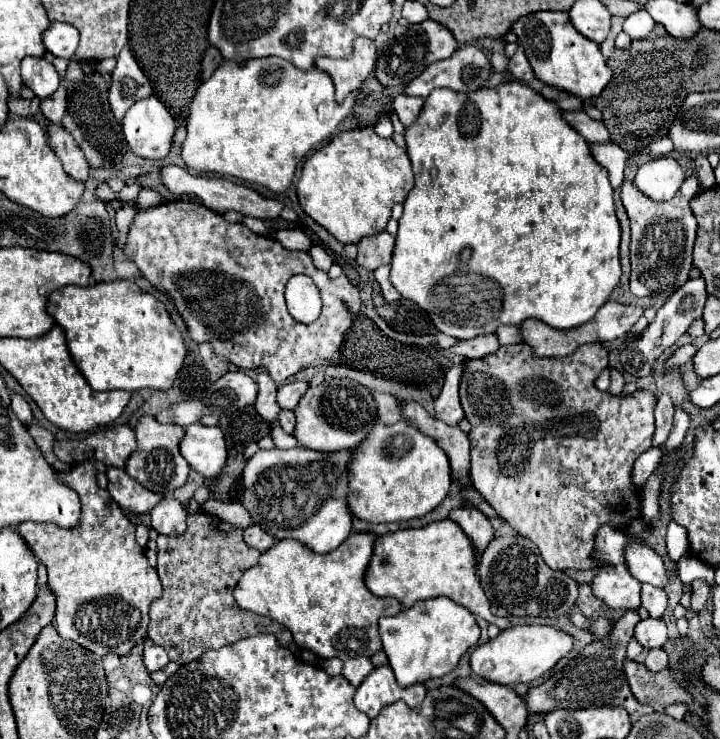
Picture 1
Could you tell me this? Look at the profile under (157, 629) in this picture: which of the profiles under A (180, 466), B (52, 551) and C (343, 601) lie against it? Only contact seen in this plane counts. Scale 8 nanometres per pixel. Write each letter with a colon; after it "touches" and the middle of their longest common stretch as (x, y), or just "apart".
A: apart
B: touches (154, 600)
C: touches (256, 612)

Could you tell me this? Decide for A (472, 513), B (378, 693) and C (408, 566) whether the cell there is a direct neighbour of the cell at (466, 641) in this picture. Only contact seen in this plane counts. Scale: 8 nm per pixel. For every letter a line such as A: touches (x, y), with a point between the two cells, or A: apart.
A: apart
B: touches (397, 681)
C: touches (447, 598)

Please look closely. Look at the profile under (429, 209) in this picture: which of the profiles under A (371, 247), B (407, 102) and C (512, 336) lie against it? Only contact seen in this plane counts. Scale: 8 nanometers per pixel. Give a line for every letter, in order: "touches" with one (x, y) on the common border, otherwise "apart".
A: touches (393, 249)
B: touches (418, 114)
C: touches (506, 325)

